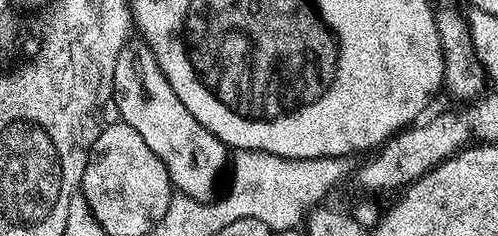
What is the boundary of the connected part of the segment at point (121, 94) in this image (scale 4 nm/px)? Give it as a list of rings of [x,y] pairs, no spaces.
[[[133,38],[121,49],[115,62],[113,96],[117,100],[117,112],[127,126],[131,126],[155,150],[155,154],[167,166],[169,179],[178,193],[208,201],[217,188],[221,171],[226,171],[231,152],[218,136],[211,134],[179,102],[179,94],[171,88],[156,54],[144,39]]]

